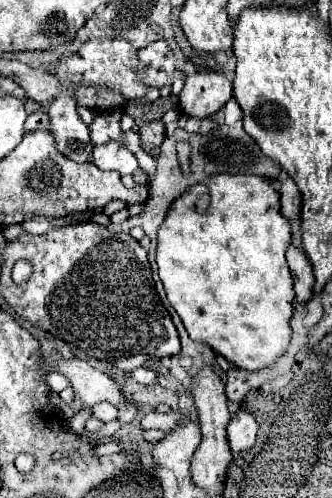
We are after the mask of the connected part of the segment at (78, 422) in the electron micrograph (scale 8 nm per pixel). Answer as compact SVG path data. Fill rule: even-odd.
M82 408L78 414L74 414L70 420L68 420L68 428L72 428L74 434L80 434L84 432L84 424L86 420L92 416L92 408Z

